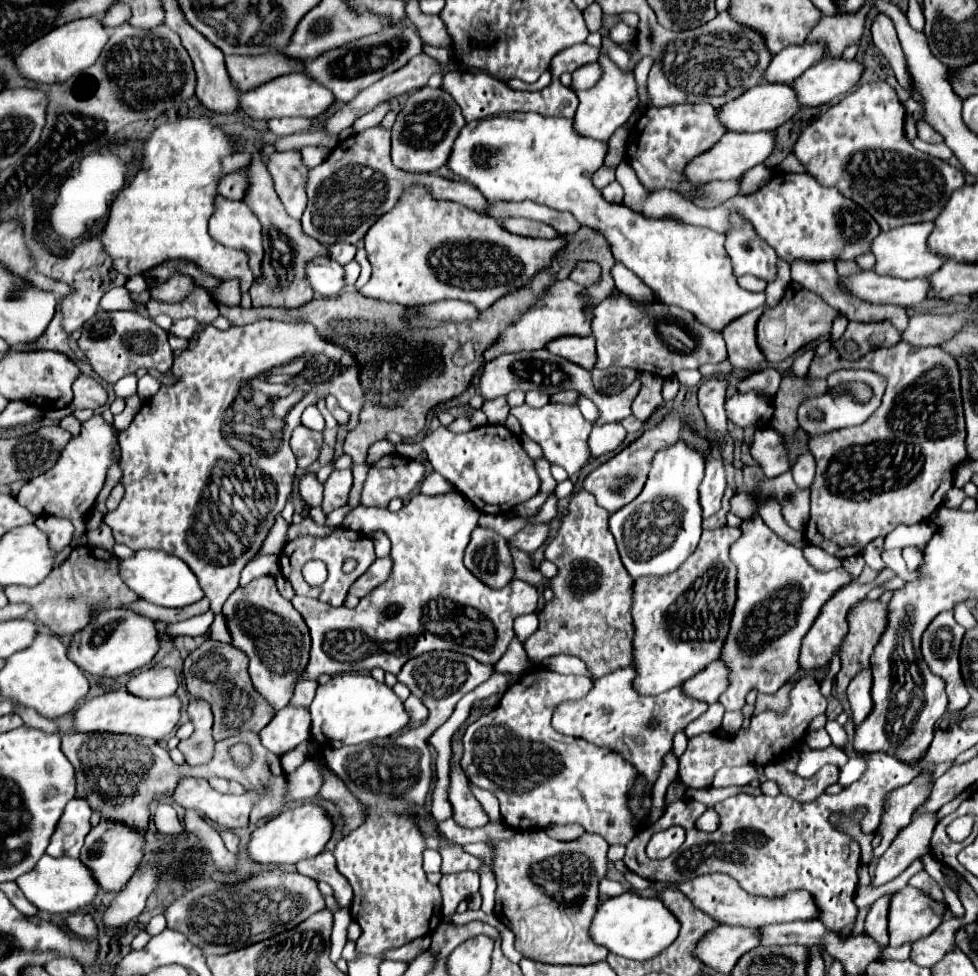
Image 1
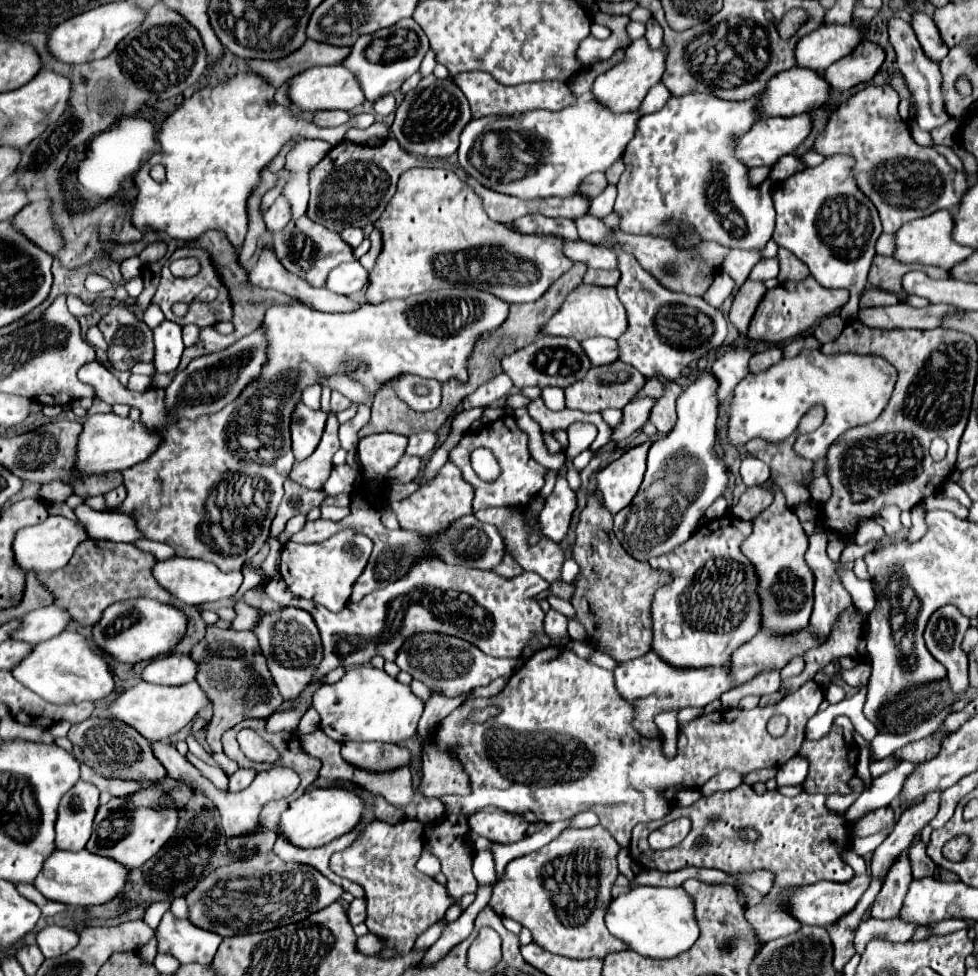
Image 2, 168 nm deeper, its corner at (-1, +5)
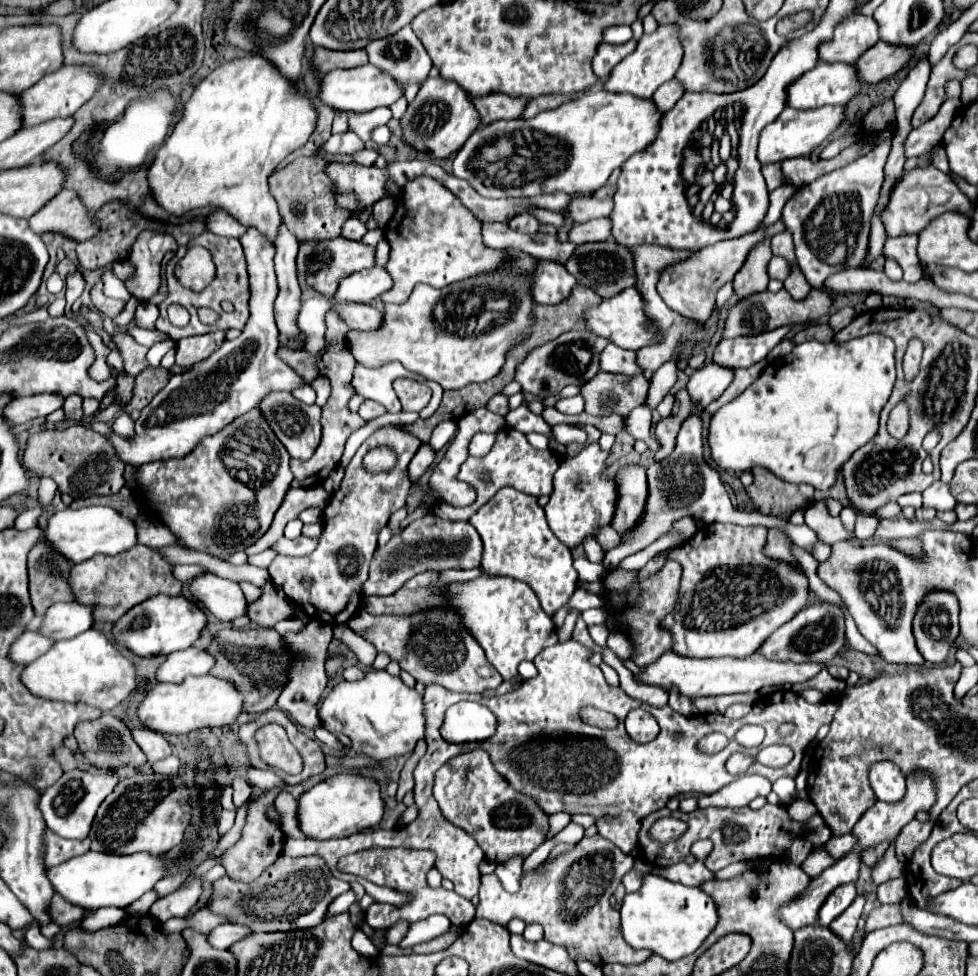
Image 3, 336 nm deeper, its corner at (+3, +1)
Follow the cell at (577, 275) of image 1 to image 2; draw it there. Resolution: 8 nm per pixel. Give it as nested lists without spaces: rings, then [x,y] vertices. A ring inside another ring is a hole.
[[[587,269],[583,281],[589,283],[589,285],[607,287],[607,285],[617,285],[619,277],[621,277],[619,269],[611,269],[611,271],[603,271],[603,269]]]

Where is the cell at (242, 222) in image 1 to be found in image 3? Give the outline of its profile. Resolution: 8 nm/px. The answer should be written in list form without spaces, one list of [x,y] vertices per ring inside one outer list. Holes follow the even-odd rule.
[[[341,303],[333,307],[333,311],[347,323],[349,329],[371,331],[381,323],[381,311],[371,305],[357,305],[357,303]]]

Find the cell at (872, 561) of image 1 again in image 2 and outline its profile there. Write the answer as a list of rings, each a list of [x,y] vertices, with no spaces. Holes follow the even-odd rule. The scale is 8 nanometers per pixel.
[[[863,519],[863,521],[859,523],[857,531],[855,531],[855,543],[857,543],[857,545],[863,545],[863,543],[867,543],[867,541],[871,541],[871,539],[881,541],[883,537],[885,537],[883,527],[881,527],[879,523],[875,523],[873,519]]]

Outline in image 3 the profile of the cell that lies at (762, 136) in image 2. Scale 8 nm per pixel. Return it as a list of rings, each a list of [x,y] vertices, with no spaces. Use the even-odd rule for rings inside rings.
[[[835,105],[835,107],[819,107],[819,109],[809,109],[809,111],[797,111],[787,107],[773,123],[769,123],[769,127],[765,127],[759,135],[759,151],[757,151],[757,159],[761,165],[767,163],[779,163],[785,161],[789,157],[801,157],[801,155],[809,155],[819,143],[823,143],[827,139],[827,135],[841,123],[843,119],[843,107]]]

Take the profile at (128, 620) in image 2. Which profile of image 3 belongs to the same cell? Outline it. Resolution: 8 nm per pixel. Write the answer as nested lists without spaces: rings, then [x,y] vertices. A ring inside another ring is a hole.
[[[157,595],[147,599],[145,603],[139,603],[131,607],[121,619],[113,623],[111,635],[113,639],[129,649],[137,657],[153,657],[153,655],[169,655],[179,649],[191,647],[201,629],[205,627],[205,615],[203,611],[189,599],[183,597],[165,597]]]

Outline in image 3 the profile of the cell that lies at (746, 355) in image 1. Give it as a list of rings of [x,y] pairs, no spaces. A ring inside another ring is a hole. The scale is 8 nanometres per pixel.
[[[765,239],[749,253],[745,267],[741,267],[733,279],[733,289],[735,289],[735,295],[739,301],[753,295],[753,293],[767,289],[767,283],[769,283],[767,263],[769,263],[769,259],[771,259],[769,239]]]

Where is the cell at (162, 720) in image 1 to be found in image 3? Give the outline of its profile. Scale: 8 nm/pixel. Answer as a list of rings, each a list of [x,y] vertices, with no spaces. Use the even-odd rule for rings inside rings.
[[[211,675],[187,677],[179,685],[157,683],[151,687],[137,707],[137,719],[151,731],[181,735],[201,727],[223,727],[235,723],[241,713],[241,701],[241,693],[233,687],[233,683]]]

